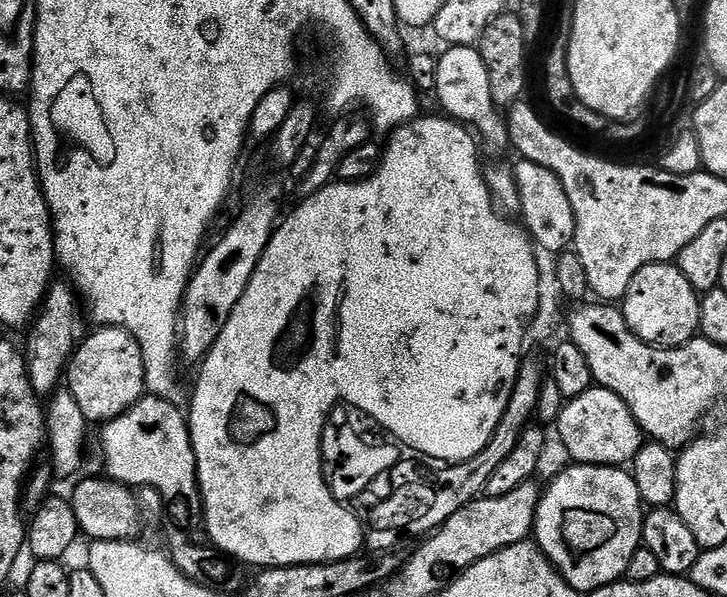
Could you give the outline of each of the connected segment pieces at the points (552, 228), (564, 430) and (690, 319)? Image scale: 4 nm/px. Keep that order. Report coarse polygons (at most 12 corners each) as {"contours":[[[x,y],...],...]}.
{"contours":[[[514,164],[523,227],[556,253],[576,243],[574,206],[546,166]],[[599,386],[560,411],[576,464],[628,466],[646,443],[626,402]],[[675,263],[627,285],[622,311],[643,344],[679,348],[700,330],[701,297]]]}

